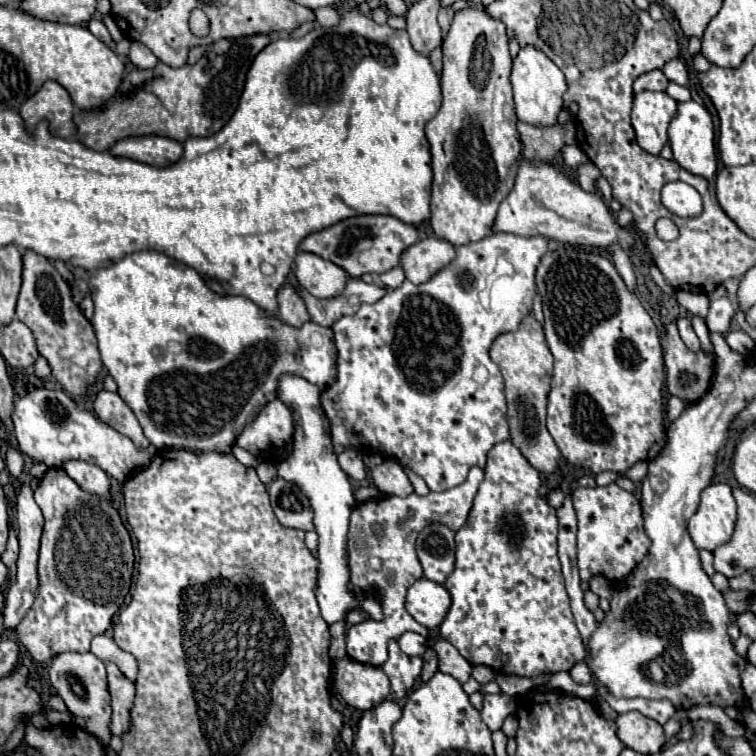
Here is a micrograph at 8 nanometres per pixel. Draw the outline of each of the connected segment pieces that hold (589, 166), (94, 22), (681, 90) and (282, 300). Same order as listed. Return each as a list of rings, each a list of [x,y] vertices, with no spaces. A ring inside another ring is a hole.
[[[582,163],[578,169],[576,169],[576,173],[578,173],[578,185],[582,187],[582,189],[590,189],[590,191],[596,191],[596,179],[600,177],[600,171],[598,171],[598,167],[594,165],[594,163]]]
[[[90,19],[90,23],[88,23],[88,29],[92,31],[92,35],[96,35],[96,37],[98,37],[100,41],[104,41],[108,47],[114,47],[114,41],[112,41],[110,33],[108,33],[106,25],[104,25],[100,19]]]
[[[670,83],[668,89],[666,89],[666,93],[668,93],[672,99],[676,99],[676,101],[690,101],[690,91],[688,91],[686,87],[678,85],[678,83]]]
[[[282,287],[280,293],[278,293],[278,315],[280,319],[286,323],[286,325],[292,325],[292,327],[302,327],[306,321],[310,321],[308,317],[308,311],[306,311],[306,305],[304,301],[298,297],[296,289],[294,287]]]

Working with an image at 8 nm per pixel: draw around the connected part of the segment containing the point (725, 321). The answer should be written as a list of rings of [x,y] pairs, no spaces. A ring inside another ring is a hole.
[[[720,297],[710,303],[710,313],[708,313],[708,329],[710,331],[720,331],[726,333],[730,327],[730,319],[734,315],[734,305],[730,297]]]

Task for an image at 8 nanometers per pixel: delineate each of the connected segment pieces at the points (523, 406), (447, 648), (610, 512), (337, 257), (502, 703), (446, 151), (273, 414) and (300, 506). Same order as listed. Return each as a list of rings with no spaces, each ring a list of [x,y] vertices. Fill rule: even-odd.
[[[526,315],[516,333],[502,333],[496,337],[490,349],[490,357],[500,367],[504,377],[510,441],[514,443],[514,447],[520,449],[520,453],[536,471],[546,475],[556,473],[562,453],[546,429],[546,403],[548,403],[550,379],[552,379],[550,375],[552,353],[546,347],[542,325],[532,315]]]
[[[438,637],[436,641],[432,641],[432,649],[436,651],[438,657],[438,669],[446,675],[452,675],[454,679],[458,679],[460,683],[466,683],[470,679],[470,671],[472,665],[458,653],[458,649],[454,649],[454,645],[450,645],[446,639]]]
[[[616,483],[608,487],[584,489],[582,493],[582,515],[578,521],[578,569],[582,581],[588,581],[592,575],[606,575],[612,583],[620,585],[626,575],[642,561],[650,541],[642,529],[642,511],[638,499],[620,489]]]
[[[356,215],[344,219],[324,231],[308,235],[300,243],[300,251],[314,253],[322,259],[332,261],[342,267],[350,277],[362,277],[366,273],[386,273],[400,265],[400,255],[404,249],[420,239],[420,229],[392,215]]]
[[[484,695],[484,707],[482,707],[482,721],[488,725],[490,731],[498,731],[504,723],[504,719],[516,711],[516,701],[508,695]]]
[[[466,7],[452,19],[450,31],[442,43],[444,69],[442,69],[442,107],[426,125],[426,137],[432,151],[432,201],[430,201],[430,225],[438,239],[452,243],[454,247],[468,245],[492,235],[492,225],[500,201],[510,193],[514,185],[514,173],[522,157],[522,143],[516,131],[514,99],[510,93],[510,65],[506,25],[492,19],[484,7]]]
[[[272,399],[238,435],[236,445],[248,451],[268,453],[268,459],[278,459],[280,447],[292,439],[292,433],[294,421],[290,409],[286,409],[282,401]]]
[[[276,477],[268,485],[272,509],[278,517],[278,521],[286,527],[312,531],[312,507],[308,497],[290,481],[284,481],[282,477]]]

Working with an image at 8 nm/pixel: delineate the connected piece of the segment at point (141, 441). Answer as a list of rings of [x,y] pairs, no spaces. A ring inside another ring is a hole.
[[[100,391],[94,401],[94,411],[106,425],[110,425],[118,433],[130,437],[134,441],[134,445],[138,445],[140,449],[146,449],[150,445],[150,441],[142,433],[142,427],[140,427],[136,415],[122,401],[122,397],[118,393]]]

